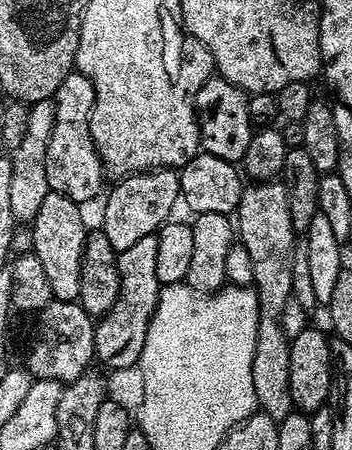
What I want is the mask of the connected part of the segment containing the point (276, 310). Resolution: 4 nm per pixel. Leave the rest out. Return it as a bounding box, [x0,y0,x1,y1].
[234,181,298,424]

